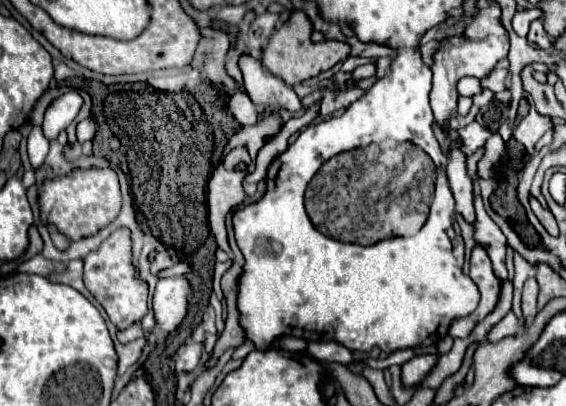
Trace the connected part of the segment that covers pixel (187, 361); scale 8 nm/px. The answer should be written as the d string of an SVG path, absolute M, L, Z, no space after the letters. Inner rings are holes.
M186 343L178 353L176 353L176 359L182 359L182 369L186 371L192 371L196 365L198 365L198 359L202 355L202 349L204 345L202 343Z

